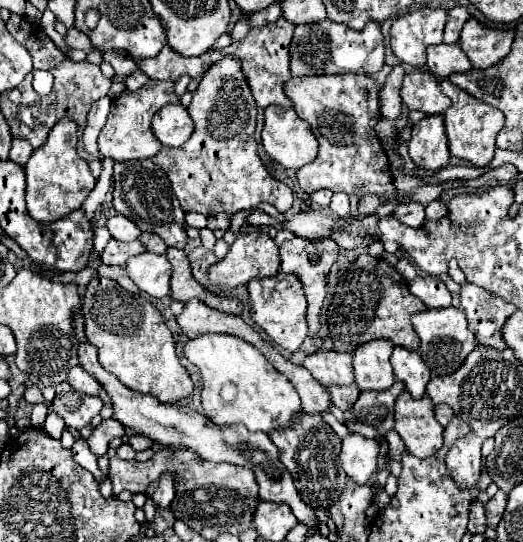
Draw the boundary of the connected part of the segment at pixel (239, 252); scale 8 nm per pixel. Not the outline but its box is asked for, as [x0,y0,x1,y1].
[207,232,279,288]

